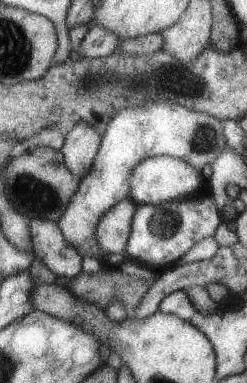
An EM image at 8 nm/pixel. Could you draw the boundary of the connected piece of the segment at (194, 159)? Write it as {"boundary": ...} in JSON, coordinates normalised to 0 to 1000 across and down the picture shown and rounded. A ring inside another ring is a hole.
{"boundary":[[[660,261],[587,266],[563,282],[555,277],[547,282],[490,277],[490,290],[457,300],[433,329],[433,342],[413,358],[401,399],[377,418],[368,444],[328,470],[320,496],[287,517],[287,527],[271,533],[271,548],[247,561],[243,580],[235,582],[247,608],[263,616],[263,627],[320,658],[332,674],[377,668],[377,674],[417,679],[429,663],[401,648],[401,637],[385,627],[385,595],[393,595],[393,585],[401,585],[401,574],[409,574],[409,564],[425,554],[441,554],[466,533],[522,512],[530,454],[538,452],[538,439],[563,423],[611,413],[611,407],[672,405],[749,418],[773,433],[789,433],[798,444],[818,444],[834,428],[858,428],[895,407],[899,386],[911,386],[911,381],[923,379],[903,358],[895,316],[830,292],[785,292],[765,287],[765,282],[749,282],[749,277],[733,277],[733,272],[700,272],[688,264],[660,266]]]}

